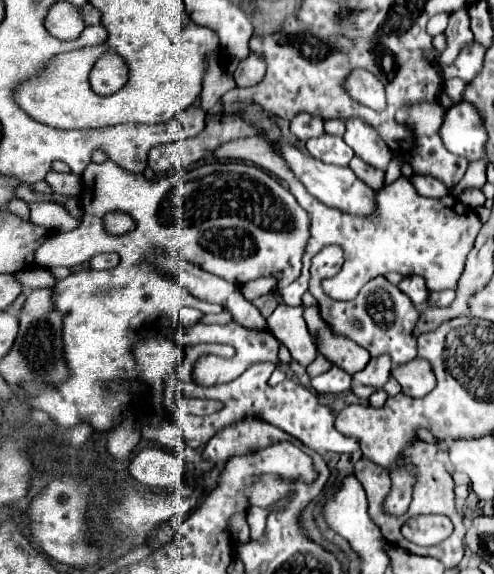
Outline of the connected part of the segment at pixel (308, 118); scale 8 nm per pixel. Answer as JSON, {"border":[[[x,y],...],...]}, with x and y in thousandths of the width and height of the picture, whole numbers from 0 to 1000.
{"border":[[[603,195],[591,209],[587,209],[587,230],[619,247],[623,240],[636,240],[644,233],[656,233],[656,209],[648,202],[632,202],[623,195]]]}

